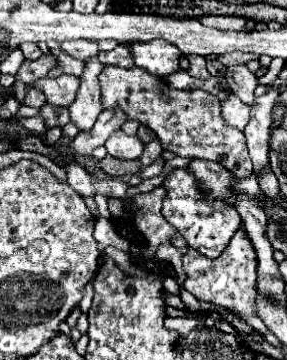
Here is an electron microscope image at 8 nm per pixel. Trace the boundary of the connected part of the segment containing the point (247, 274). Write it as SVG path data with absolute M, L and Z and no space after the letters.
M243 227L231 237L229 245L215 259L203 257L199 251L187 247L187 253L183 253L183 271L185 271L183 287L199 301L235 309L237 313L241 313L241 317L257 315L255 313L255 297L257 297L255 249L251 247L251 239L247 237L247 231Z

